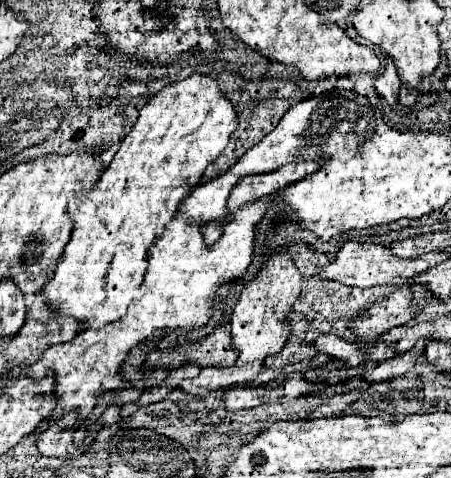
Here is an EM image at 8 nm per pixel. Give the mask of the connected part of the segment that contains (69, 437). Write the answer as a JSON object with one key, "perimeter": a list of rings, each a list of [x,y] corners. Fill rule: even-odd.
{"perimeter":[[[65,414],[59,420],[55,420],[45,432],[39,434],[37,446],[43,456],[53,458],[65,458],[73,450],[73,418],[75,414]]]}

